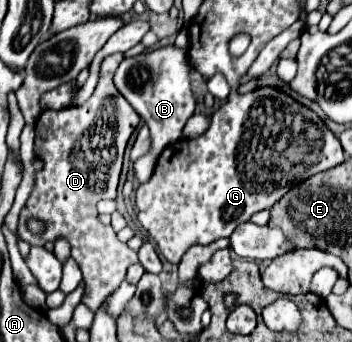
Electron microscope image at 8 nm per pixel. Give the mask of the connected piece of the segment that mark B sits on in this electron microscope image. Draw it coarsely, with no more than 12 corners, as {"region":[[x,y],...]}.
{"region":[[188,53],[126,57],[116,89],[150,129],[134,161],[144,183],[194,115]]}

